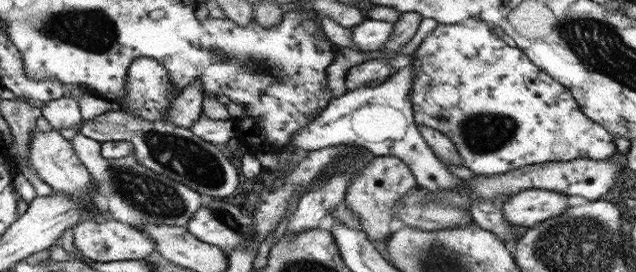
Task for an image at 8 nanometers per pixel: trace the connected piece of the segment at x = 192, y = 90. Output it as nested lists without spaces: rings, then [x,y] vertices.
[[[201,80],[193,82],[184,91],[177,94],[177,99],[173,101],[173,105],[169,109],[168,121],[179,127],[190,129],[202,113],[204,98],[205,93],[202,90]]]

